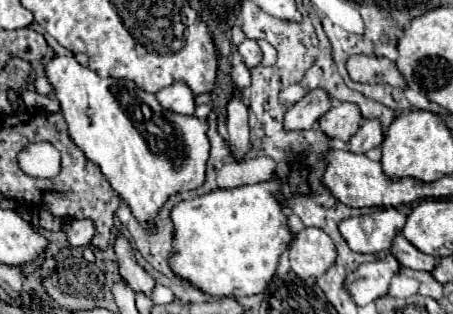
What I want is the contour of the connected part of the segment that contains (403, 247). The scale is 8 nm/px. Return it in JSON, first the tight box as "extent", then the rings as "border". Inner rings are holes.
{"extent":[390,233,436,271],"border":[[[398,233],[390,245],[392,255],[398,259],[398,263],[402,267],[408,269],[422,269],[422,271],[432,271],[436,267],[436,257],[420,253],[412,243],[406,241],[406,237],[402,233]]]}

